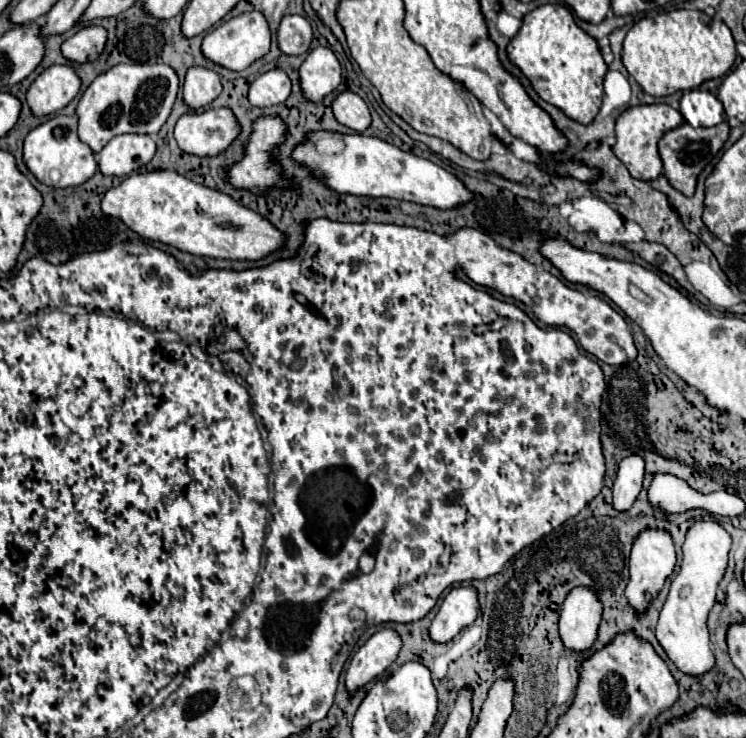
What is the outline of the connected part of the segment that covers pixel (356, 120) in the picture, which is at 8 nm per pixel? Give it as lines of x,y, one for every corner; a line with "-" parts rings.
342,91
332,101
332,111
338,123
362,133
370,127
370,111
360,95
352,91

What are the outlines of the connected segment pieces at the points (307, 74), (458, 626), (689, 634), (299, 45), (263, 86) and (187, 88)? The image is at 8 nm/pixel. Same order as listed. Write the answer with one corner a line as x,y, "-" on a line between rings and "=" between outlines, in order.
316,47
308,53
300,65
300,87
310,101
322,101
324,95
332,93
342,79
342,69
328,47
=
472,587
452,589
430,625
430,639
434,643
452,641
464,627
472,625
478,615
478,599
=
696,521
682,545
682,565
670,585
668,599
660,611
656,639
664,647
668,659
686,675
704,675
716,665
716,657
710,649
706,617
714,605
716,587
724,575
730,551
730,535
716,521
=
286,15
278,27
278,47
286,55
302,55
310,49
312,25
302,15
=
272,69
254,79
254,83
250,85
248,99
254,107
272,107
284,103
290,95
290,89
290,77
282,69
=
190,67
182,85
182,93
184,93
184,101
192,109
206,107
222,93
220,75
214,69

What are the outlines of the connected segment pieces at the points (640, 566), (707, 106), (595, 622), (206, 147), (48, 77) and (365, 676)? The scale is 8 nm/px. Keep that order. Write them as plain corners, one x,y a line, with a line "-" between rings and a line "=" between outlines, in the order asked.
648,529
638,535
630,553
630,581
626,585
626,599
628,599
628,605
636,611
636,615
642,615
648,611
650,603
662,591
664,581
674,571
674,565
676,565
676,553
674,553
670,533
660,529
=
702,89
684,91
680,99
680,113
692,127
714,127
726,119
718,97
=
572,589
560,613
560,639
566,649
584,653
598,637
602,605
590,589
=
210,107
182,115
176,123
174,137
182,151
198,157
212,157
222,153
238,131
240,127
230,109
=
52,65
38,75
26,93
34,115
50,115
66,107
80,91
82,79
72,65
=
392,629
374,633
350,661
346,671
346,693
352,697
358,689
378,679
398,657
400,645
400,635

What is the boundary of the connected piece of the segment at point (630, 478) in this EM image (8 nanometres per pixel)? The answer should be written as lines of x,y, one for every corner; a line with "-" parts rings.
630,455
622,459
616,479
614,479
614,499
612,505
616,511
628,511
638,493
642,491
642,479
644,479
644,459
640,455

